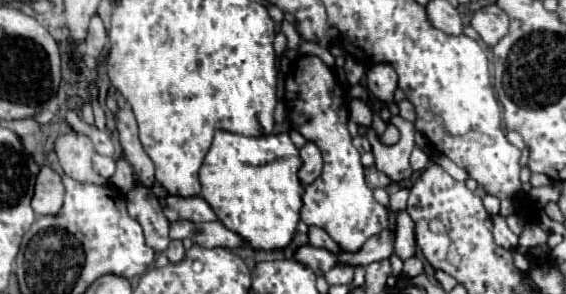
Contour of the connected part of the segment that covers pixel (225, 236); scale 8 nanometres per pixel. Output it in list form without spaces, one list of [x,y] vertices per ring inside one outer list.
[[[191,220],[171,222],[169,224],[169,238],[177,238],[177,240],[189,238],[189,240],[193,240],[199,246],[205,246],[205,248],[215,248],[215,246],[239,248],[239,246],[247,246],[245,240],[237,232],[225,228],[219,220],[201,222],[201,224],[191,222]]]

